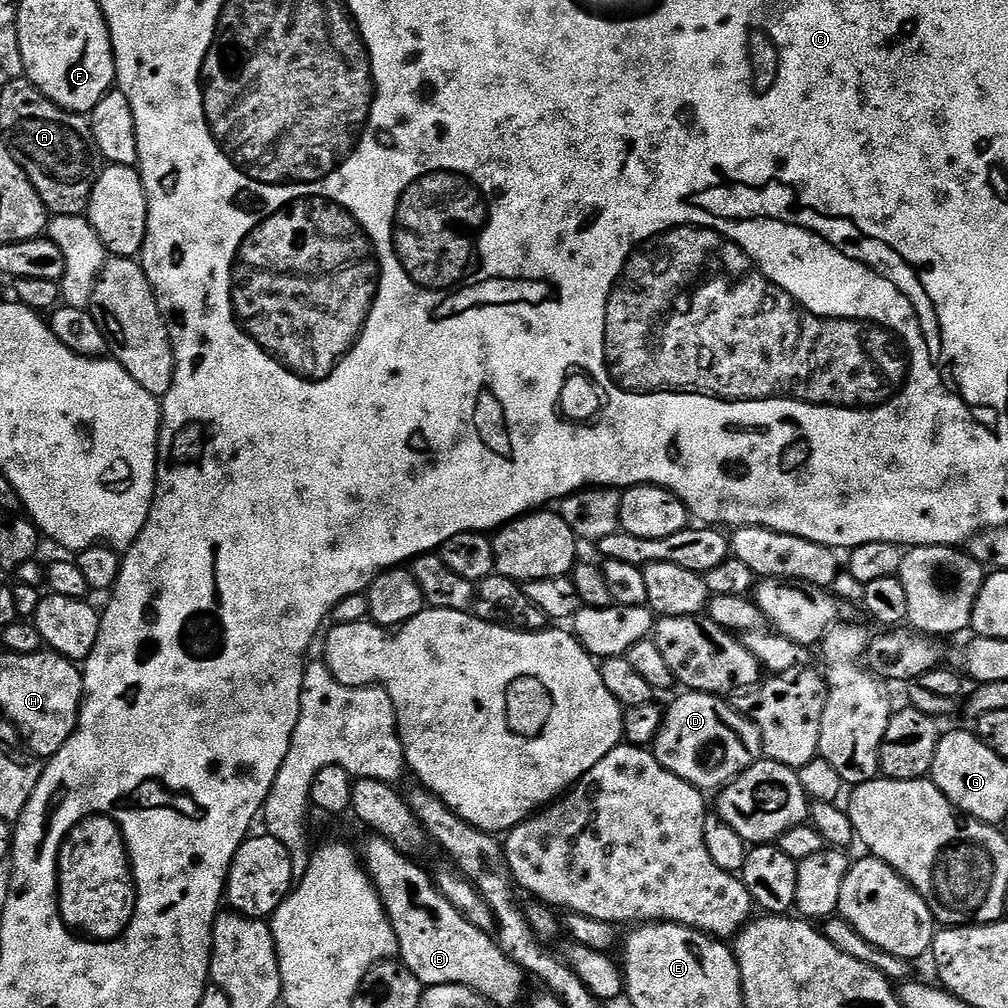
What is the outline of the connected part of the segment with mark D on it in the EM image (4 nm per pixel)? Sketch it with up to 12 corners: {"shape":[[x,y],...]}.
{"shape":[[687,690],[654,741],[705,793],[761,759],[762,734],[725,697]]}

